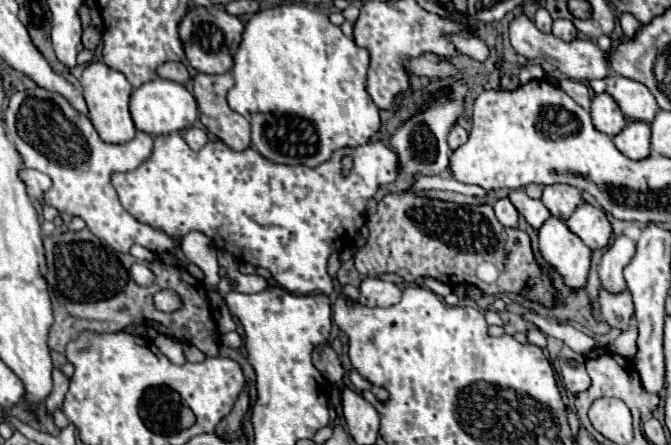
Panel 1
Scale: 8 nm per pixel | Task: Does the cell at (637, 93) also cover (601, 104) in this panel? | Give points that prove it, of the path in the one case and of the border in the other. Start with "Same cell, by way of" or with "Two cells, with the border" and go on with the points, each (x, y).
Two cells, with the border (596, 94), (605, 93), (613, 97), (628, 121)

